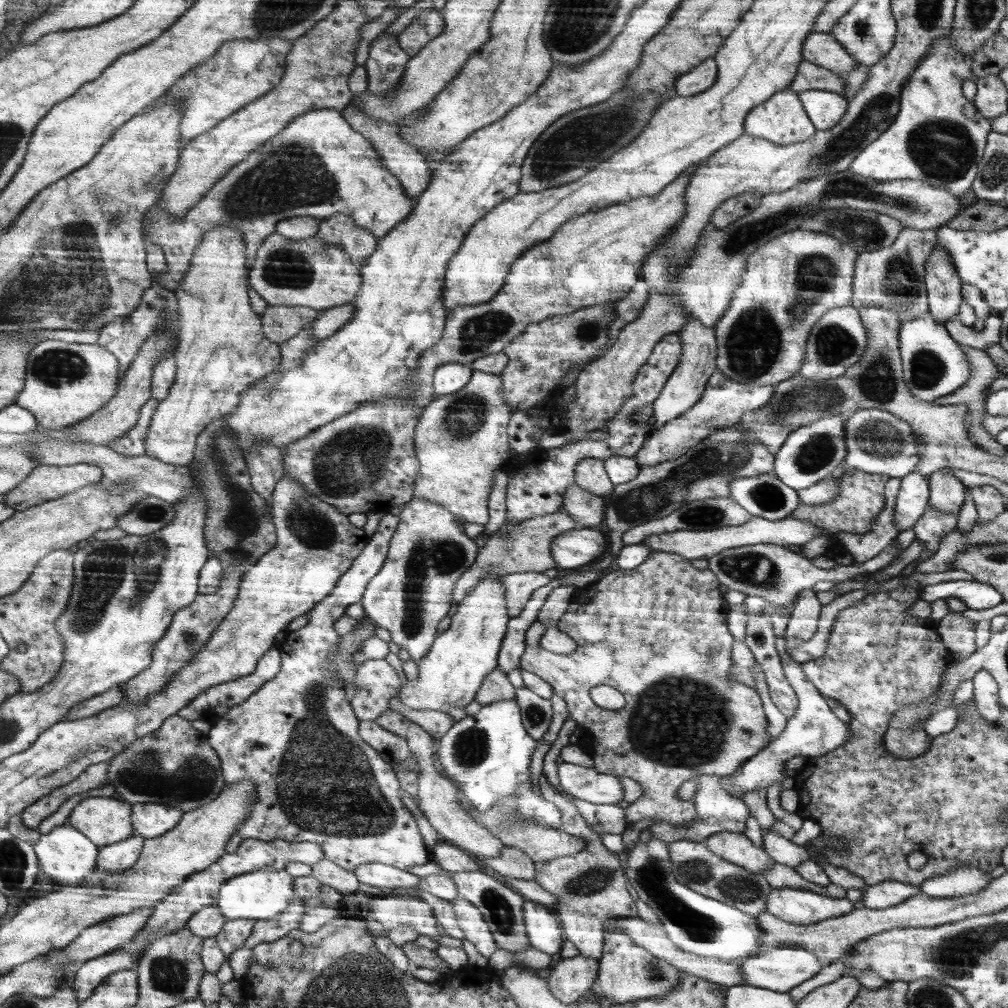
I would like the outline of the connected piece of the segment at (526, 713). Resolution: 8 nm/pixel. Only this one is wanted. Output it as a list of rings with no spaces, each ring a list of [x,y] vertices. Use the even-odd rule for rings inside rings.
[[[528,688],[515,690],[515,699],[519,704],[522,724],[526,732],[536,741],[540,741],[552,724],[553,708],[549,699],[532,693]]]

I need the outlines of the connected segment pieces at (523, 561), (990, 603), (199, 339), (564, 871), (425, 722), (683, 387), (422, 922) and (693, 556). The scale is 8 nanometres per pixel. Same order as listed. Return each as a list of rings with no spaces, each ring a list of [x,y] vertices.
[[[562,506],[552,514],[532,517],[522,521],[519,525],[502,525],[498,532],[488,538],[484,548],[480,550],[475,564],[472,564],[468,571],[456,582],[453,592],[454,607],[449,616],[454,616],[456,607],[462,603],[469,593],[474,591],[476,585],[486,577],[486,575],[512,575],[515,573],[544,573],[546,570],[556,568],[556,562],[552,560],[550,545],[552,540],[573,528],[579,528],[571,514]]]
[[[977,581],[940,582],[933,587],[922,588],[920,592],[920,599],[930,604],[947,597],[952,601],[963,603],[969,610],[993,608],[1004,602],[1002,595],[994,587]]]
[[[218,225],[211,228],[203,234],[201,243],[195,248],[190,270],[173,292],[178,297],[180,321],[180,344],[175,352],[175,381],[169,395],[158,403],[153,412],[145,438],[145,454],[162,462],[180,466],[191,463],[198,436],[204,427],[235,410],[244,392],[257,380],[271,374],[282,362],[280,344],[264,337],[262,316],[252,310],[249,301],[247,278],[250,274],[245,250],[247,246],[236,227]]]
[[[600,842],[591,843],[580,852],[546,862],[534,862],[533,880],[544,890],[557,898],[553,911],[563,924],[564,936],[576,945],[580,955],[597,961],[603,955],[604,926],[617,918],[636,918],[639,916],[638,903],[632,899],[627,888],[626,870],[620,864],[616,853],[602,848]]]
[[[398,696],[388,700],[390,709],[401,713],[408,720],[418,724],[424,731],[428,732],[435,740],[439,740],[450,730],[455,720],[448,713],[438,710],[414,710],[404,706]]]
[[[690,316],[683,330],[678,332],[683,338],[682,359],[678,366],[672,371],[666,386],[663,387],[658,399],[655,399],[652,414],[651,431],[660,430],[666,423],[678,418],[683,412],[690,410],[703,396],[712,374],[718,370],[715,359],[718,358],[718,338],[715,329],[705,327],[698,319]]]
[[[382,896],[370,903],[370,922],[379,922],[387,932],[397,925],[407,925],[420,936],[437,940],[442,946],[460,946],[462,942],[452,940],[447,933],[439,933],[436,929],[437,919],[433,908],[421,898],[398,896]]]
[[[753,516],[746,524],[740,526],[726,526],[716,530],[694,532],[690,530],[677,530],[676,532],[663,532],[658,535],[650,535],[642,541],[644,546],[650,548],[650,552],[672,552],[688,558],[690,561],[704,558],[710,559],[712,556],[728,548],[754,545],[759,543],[776,544],[782,547],[788,545],[803,546],[807,542],[814,540],[819,528],[815,524],[788,516],[780,520],[766,520],[762,517]]]

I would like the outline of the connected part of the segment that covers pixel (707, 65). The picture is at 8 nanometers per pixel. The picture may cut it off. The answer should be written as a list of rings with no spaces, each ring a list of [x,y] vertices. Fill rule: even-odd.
[[[708,58],[699,67],[695,67],[676,80],[675,96],[688,98],[688,96],[700,95],[713,87],[718,77],[719,72],[716,61],[713,58]]]

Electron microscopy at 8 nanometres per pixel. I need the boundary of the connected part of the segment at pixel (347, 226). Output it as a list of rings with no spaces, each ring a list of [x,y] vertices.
[[[336,214],[328,218],[321,219],[318,232],[315,234],[317,239],[340,247],[344,253],[350,255],[351,261],[358,267],[362,268],[366,263],[366,259],[379,246],[378,238],[376,238],[367,228],[360,228],[360,225],[354,222],[354,219],[347,214]]]

